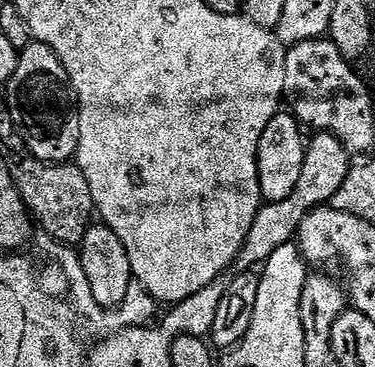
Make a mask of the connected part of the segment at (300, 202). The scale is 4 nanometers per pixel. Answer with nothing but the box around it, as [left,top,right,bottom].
[157,132,351,338]

